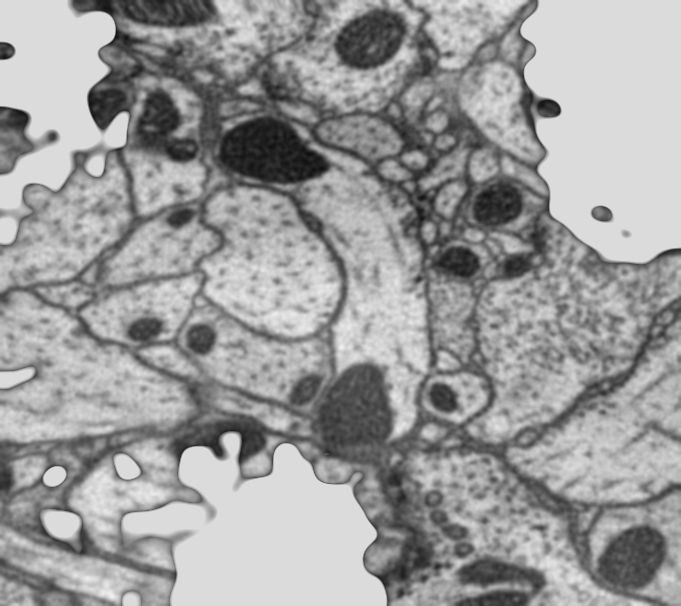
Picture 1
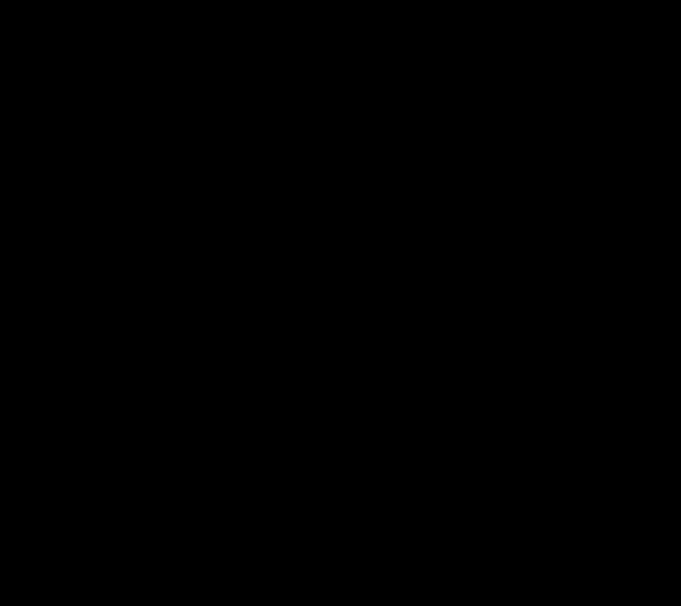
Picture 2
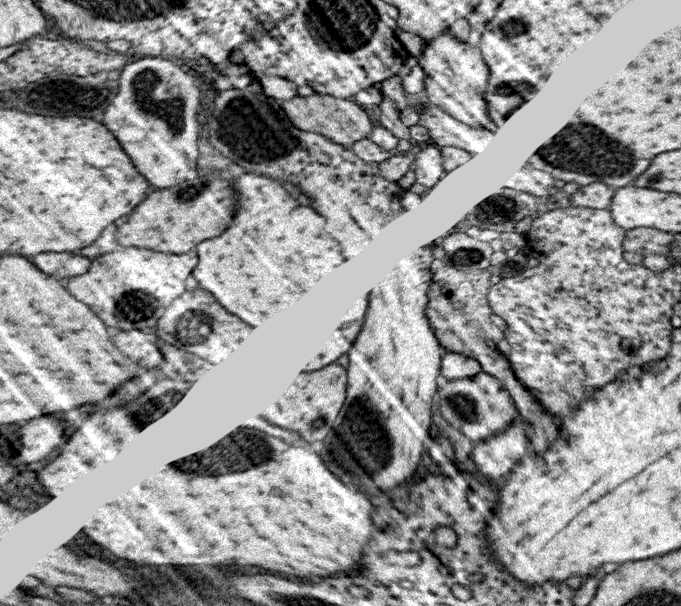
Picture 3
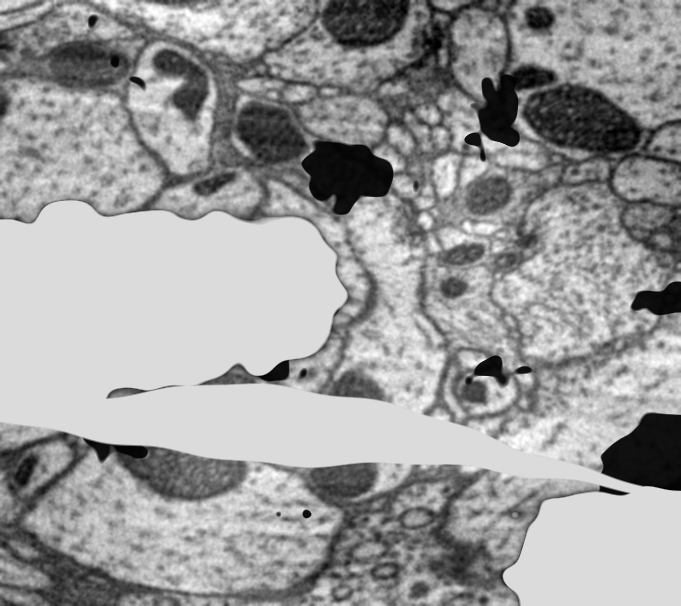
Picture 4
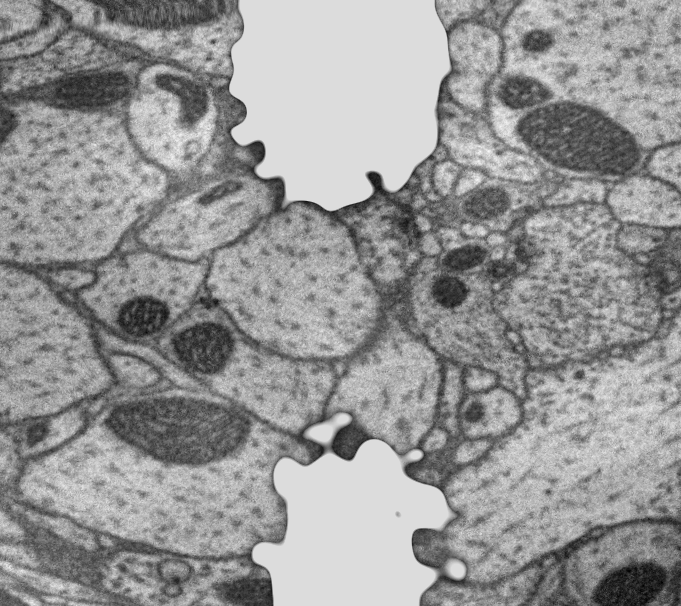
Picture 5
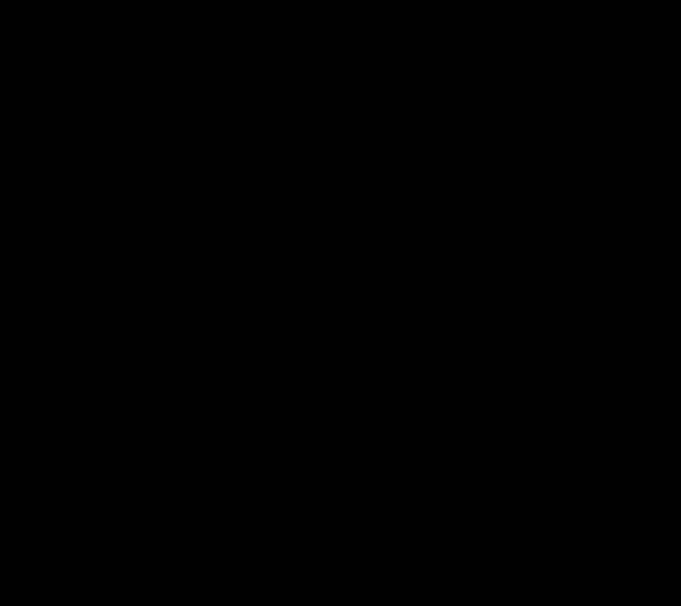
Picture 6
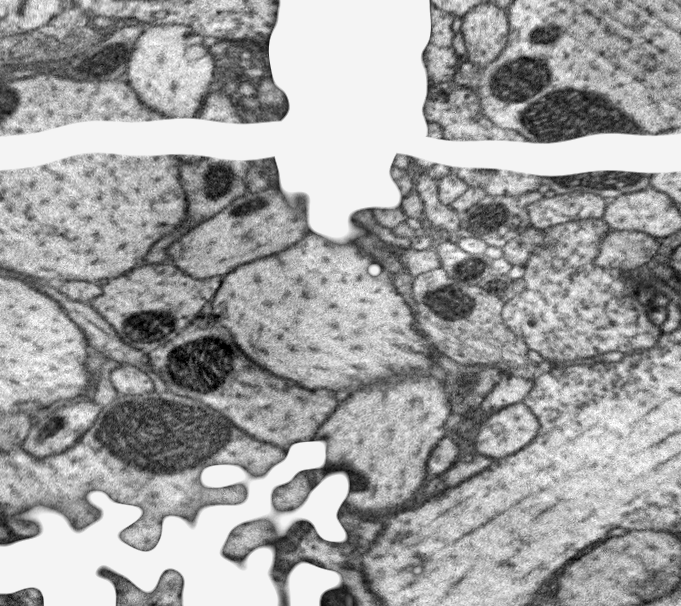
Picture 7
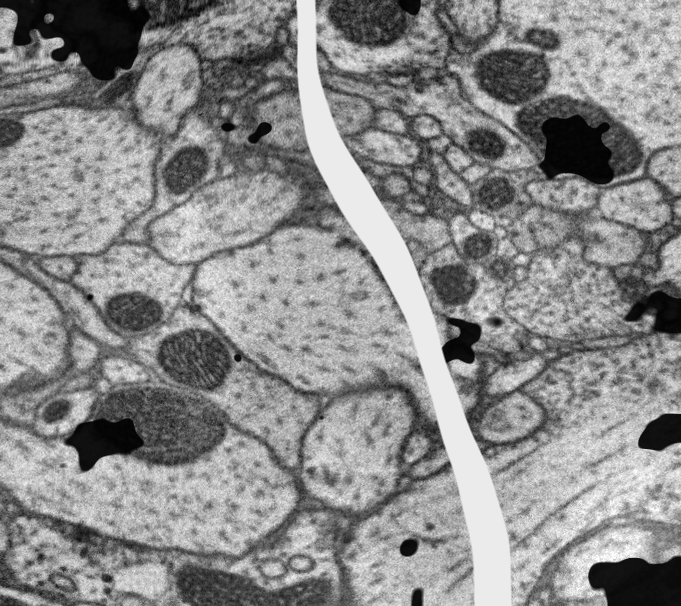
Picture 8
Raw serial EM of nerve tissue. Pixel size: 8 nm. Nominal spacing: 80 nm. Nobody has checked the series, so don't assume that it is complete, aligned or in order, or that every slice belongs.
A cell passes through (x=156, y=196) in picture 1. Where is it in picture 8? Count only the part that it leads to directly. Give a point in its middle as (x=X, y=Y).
(x=169, y=86)

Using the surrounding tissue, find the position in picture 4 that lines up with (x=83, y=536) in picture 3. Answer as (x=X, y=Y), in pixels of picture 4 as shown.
(x=67, y=557)

